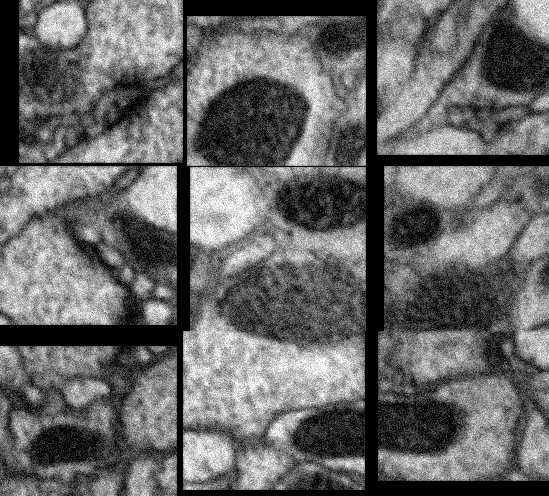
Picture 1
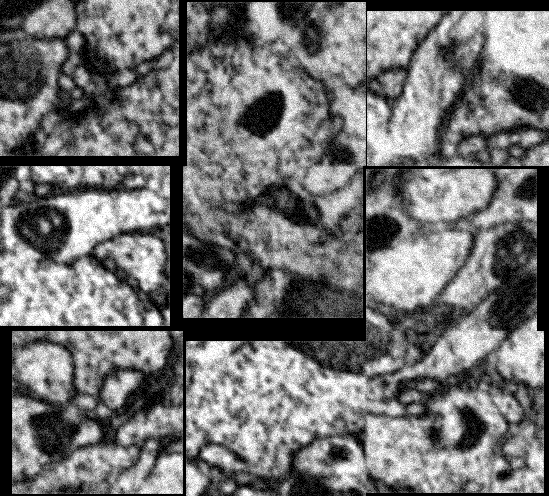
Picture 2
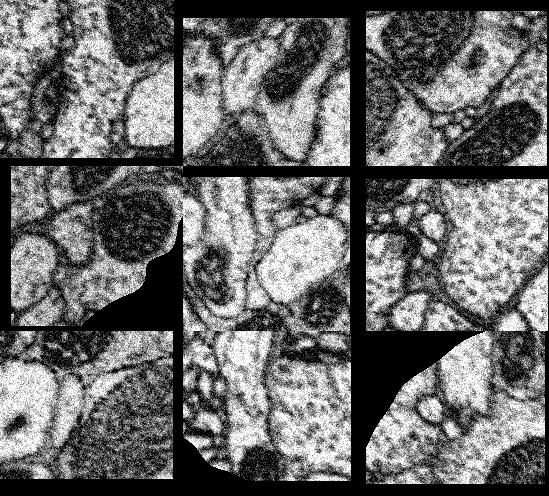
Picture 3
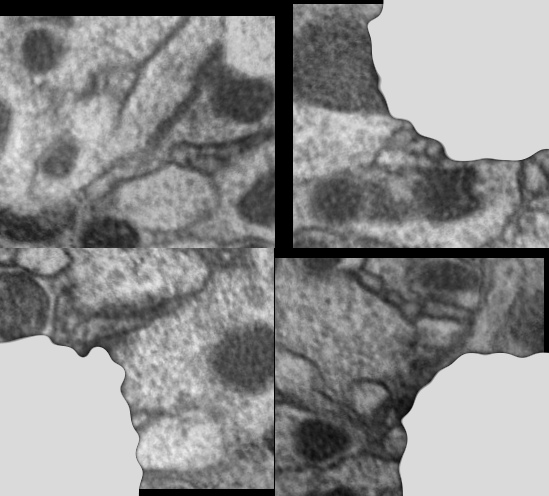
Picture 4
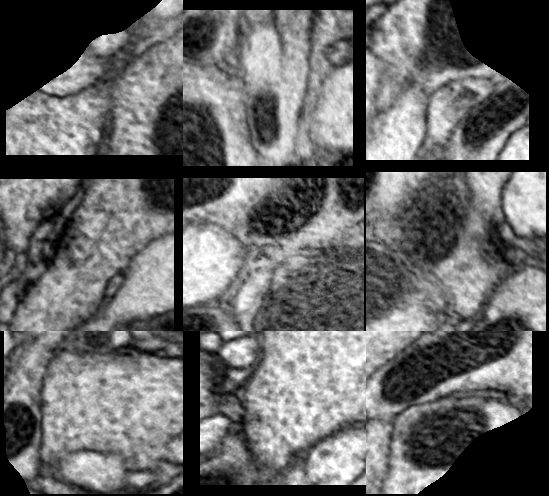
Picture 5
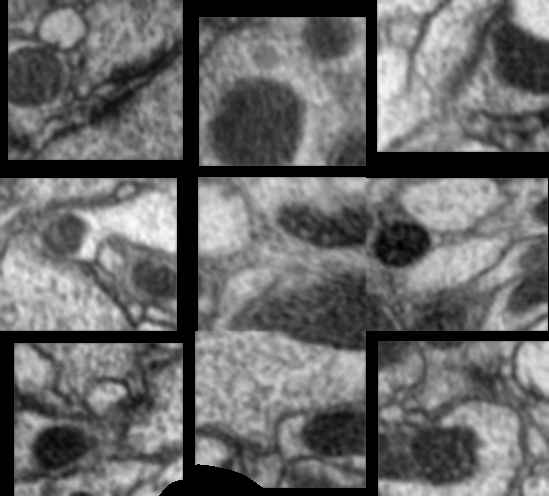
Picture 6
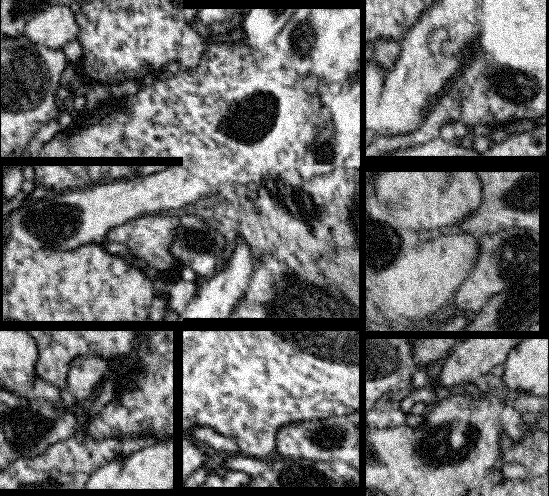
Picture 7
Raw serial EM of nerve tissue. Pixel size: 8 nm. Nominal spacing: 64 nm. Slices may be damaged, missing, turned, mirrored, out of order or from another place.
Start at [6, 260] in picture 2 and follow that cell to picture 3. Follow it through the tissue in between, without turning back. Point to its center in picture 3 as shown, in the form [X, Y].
[329, 414]

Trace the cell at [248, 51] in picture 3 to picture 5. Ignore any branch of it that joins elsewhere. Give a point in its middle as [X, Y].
[450, 106]

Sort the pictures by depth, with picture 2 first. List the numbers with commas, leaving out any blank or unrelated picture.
2, 7, 4, 6, 5, 1, 3

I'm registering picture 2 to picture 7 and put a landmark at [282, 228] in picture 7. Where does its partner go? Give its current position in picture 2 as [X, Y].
[284, 234]

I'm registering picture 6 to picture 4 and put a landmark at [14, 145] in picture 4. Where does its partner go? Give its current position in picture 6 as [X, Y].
[302, 141]

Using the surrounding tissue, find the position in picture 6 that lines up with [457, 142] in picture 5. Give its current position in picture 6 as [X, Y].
[512, 287]

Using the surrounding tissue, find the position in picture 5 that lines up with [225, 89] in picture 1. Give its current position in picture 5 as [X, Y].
[154, 118]

